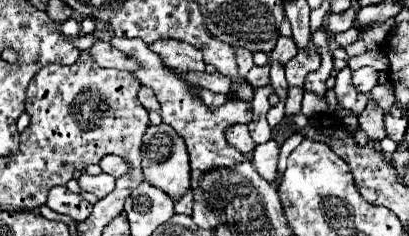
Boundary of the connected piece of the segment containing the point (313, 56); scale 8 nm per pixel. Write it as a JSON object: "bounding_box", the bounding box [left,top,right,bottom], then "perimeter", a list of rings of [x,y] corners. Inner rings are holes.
{"bounding_box":[285,38,321,88],"perimeter":[[[310,38],[309,44],[305,48],[299,48],[297,50],[297,56],[285,64],[285,74],[287,74],[287,82],[289,86],[299,86],[303,88],[303,80],[309,72],[317,70],[321,66],[321,58],[319,58],[319,52],[315,50],[313,41]]]}

